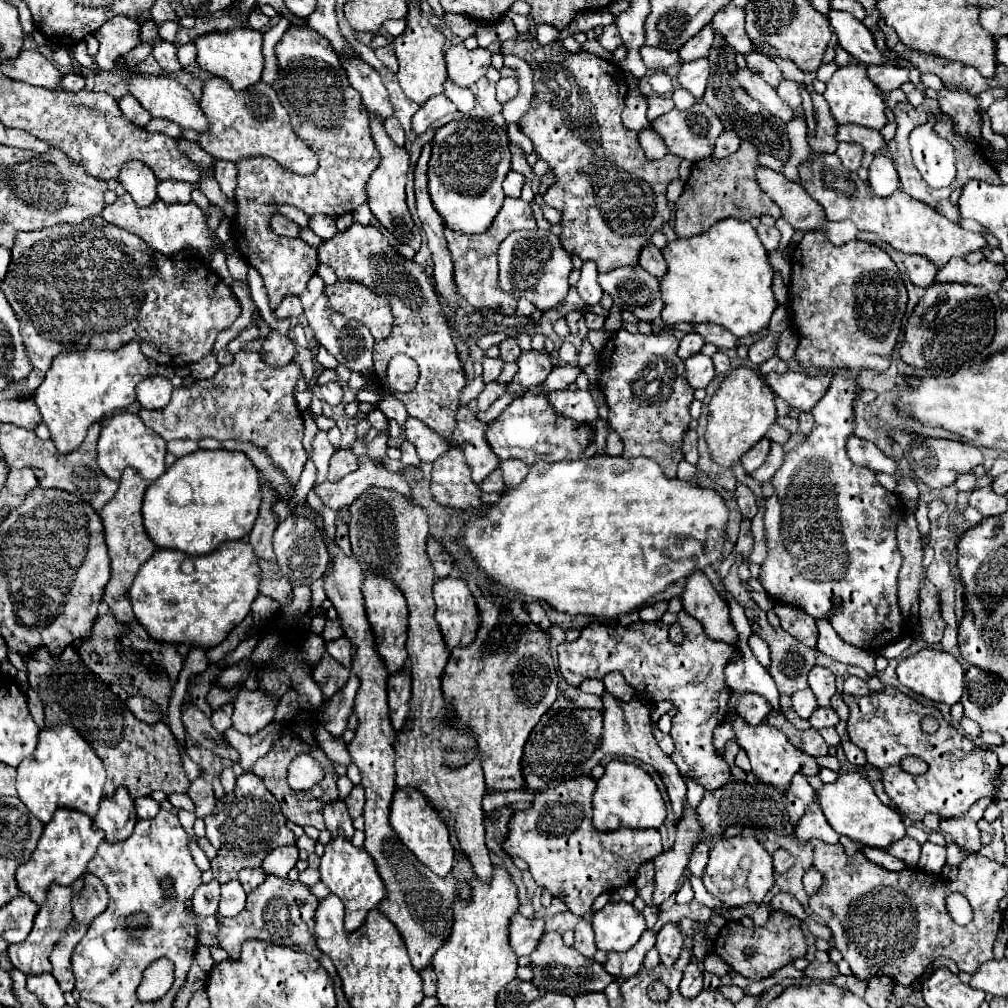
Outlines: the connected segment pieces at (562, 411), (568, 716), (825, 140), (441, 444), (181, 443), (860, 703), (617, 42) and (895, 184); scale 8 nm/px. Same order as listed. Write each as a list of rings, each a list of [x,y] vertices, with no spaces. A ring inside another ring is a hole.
[[[555,390],[549,396],[551,408],[565,418],[573,418],[577,422],[593,422],[597,420],[597,406],[591,398],[589,390]]]
[[[551,710],[531,732],[525,744],[523,772],[527,790],[547,790],[563,782],[563,776],[583,764],[603,732],[603,714],[597,710]]]
[[[811,92],[811,100],[813,100],[813,110],[815,110],[815,130],[809,134],[809,146],[813,152],[819,154],[833,154],[837,150],[837,122],[833,120],[831,112],[829,112],[829,104],[827,100],[817,94]]]
[[[407,418],[405,436],[409,442],[415,444],[417,454],[419,454],[423,464],[435,462],[443,452],[449,450],[449,442],[441,434],[433,432],[429,426],[425,426],[417,418]]]
[[[171,440],[171,442],[167,444],[167,450],[169,450],[171,454],[175,454],[177,458],[191,454],[191,452],[195,452],[197,448],[199,448],[199,446],[197,446],[197,442],[193,442],[193,440]]]
[[[891,686],[881,692],[869,692],[867,696],[843,694],[843,700],[851,710],[847,720],[847,734],[851,742],[867,752],[867,762],[881,772],[885,792],[911,820],[919,822],[927,812],[939,814],[941,818],[961,816],[979,798],[995,796],[993,774],[999,770],[997,754],[971,744],[943,720],[935,706],[919,704]],[[929,714],[935,714],[939,720],[939,730],[935,734],[921,730],[921,718]],[[905,756],[923,758],[929,764],[929,772],[925,776],[905,772],[901,768],[901,760]]]
[[[611,24],[611,26],[605,26],[603,28],[603,36],[601,36],[601,46],[603,48],[607,48],[609,52],[615,52],[621,44],[623,44],[623,40],[621,40],[621,36],[619,36],[619,30],[617,30],[617,26],[615,24]]]
[[[875,156],[869,166],[869,184],[877,196],[891,196],[899,190],[899,176],[889,156]]]

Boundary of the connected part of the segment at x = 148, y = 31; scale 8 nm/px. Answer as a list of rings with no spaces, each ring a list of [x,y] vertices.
[[[149,22],[149,24],[143,24],[141,26],[141,34],[139,34],[139,38],[141,38],[141,42],[145,42],[145,44],[155,44],[155,42],[159,42],[159,34],[157,34],[157,24],[155,22]]]

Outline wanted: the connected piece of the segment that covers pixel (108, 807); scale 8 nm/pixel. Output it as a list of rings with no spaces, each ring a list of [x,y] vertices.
[[[125,788],[117,790],[117,796],[103,798],[99,814],[93,818],[93,826],[105,832],[107,842],[121,842],[133,834],[137,814],[133,808],[133,798]]]

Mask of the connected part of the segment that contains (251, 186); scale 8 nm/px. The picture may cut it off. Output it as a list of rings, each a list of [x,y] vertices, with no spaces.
[[[309,26],[289,28],[283,34],[283,38],[277,42],[275,56],[277,56],[277,62],[281,64],[279,68],[283,68],[283,70],[279,70],[279,78],[273,82],[273,90],[277,92],[283,108],[289,112],[291,126],[295,128],[299,138],[307,146],[311,146],[311,150],[319,156],[319,168],[315,170],[315,174],[299,176],[299,174],[286,170],[271,158],[259,156],[259,158],[237,160],[237,170],[239,170],[237,196],[235,196],[237,214],[231,220],[231,238],[235,242],[237,252],[243,256],[243,260],[249,266],[253,266],[259,272],[259,276],[263,278],[271,310],[279,308],[283,296],[287,296],[287,294],[299,296],[305,290],[305,284],[309,282],[309,278],[317,272],[319,265],[317,253],[313,247],[300,238],[280,237],[271,230],[269,222],[271,222],[273,214],[277,214],[277,206],[279,204],[293,204],[293,206],[305,210],[307,214],[327,214],[331,218],[337,218],[341,214],[349,214],[357,206],[367,202],[365,186],[369,182],[369,176],[373,174],[373,170],[381,162],[381,156],[379,156],[375,142],[371,138],[369,114],[363,108],[359,92],[349,84],[347,72],[345,72],[341,60],[337,58],[331,42],[327,38],[323,38],[321,34],[317,34]]]

